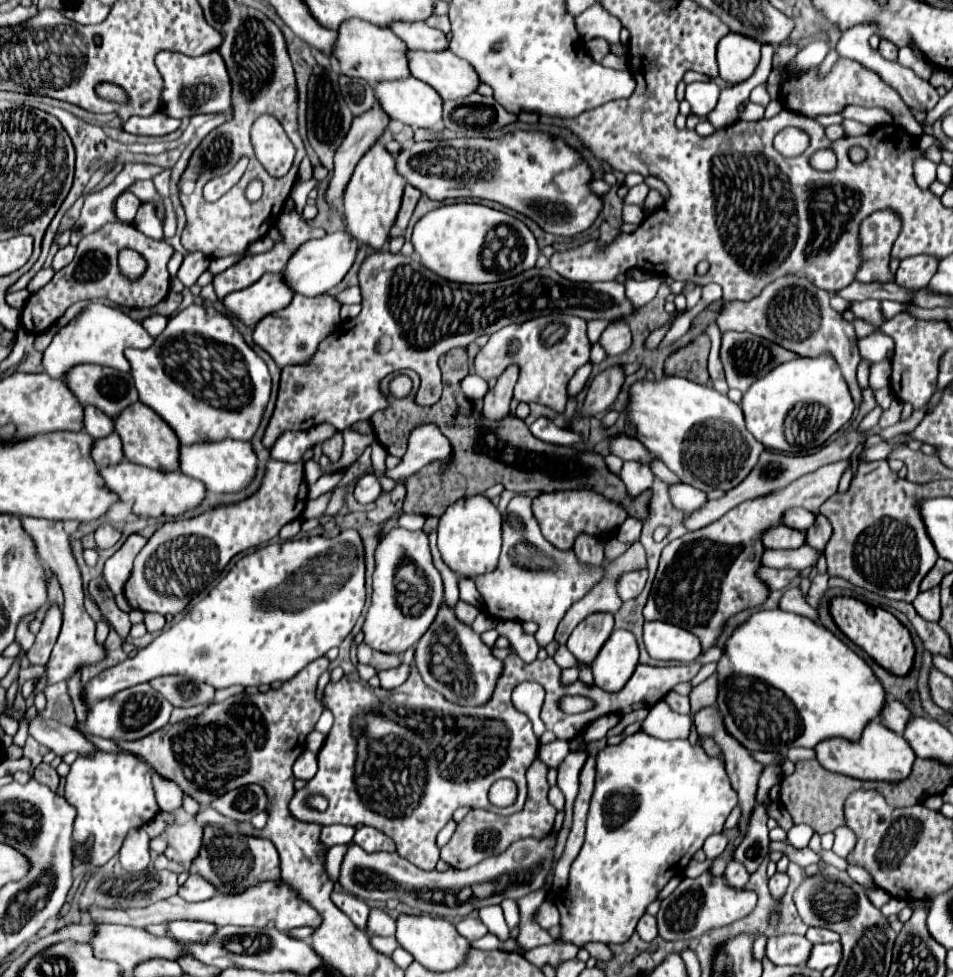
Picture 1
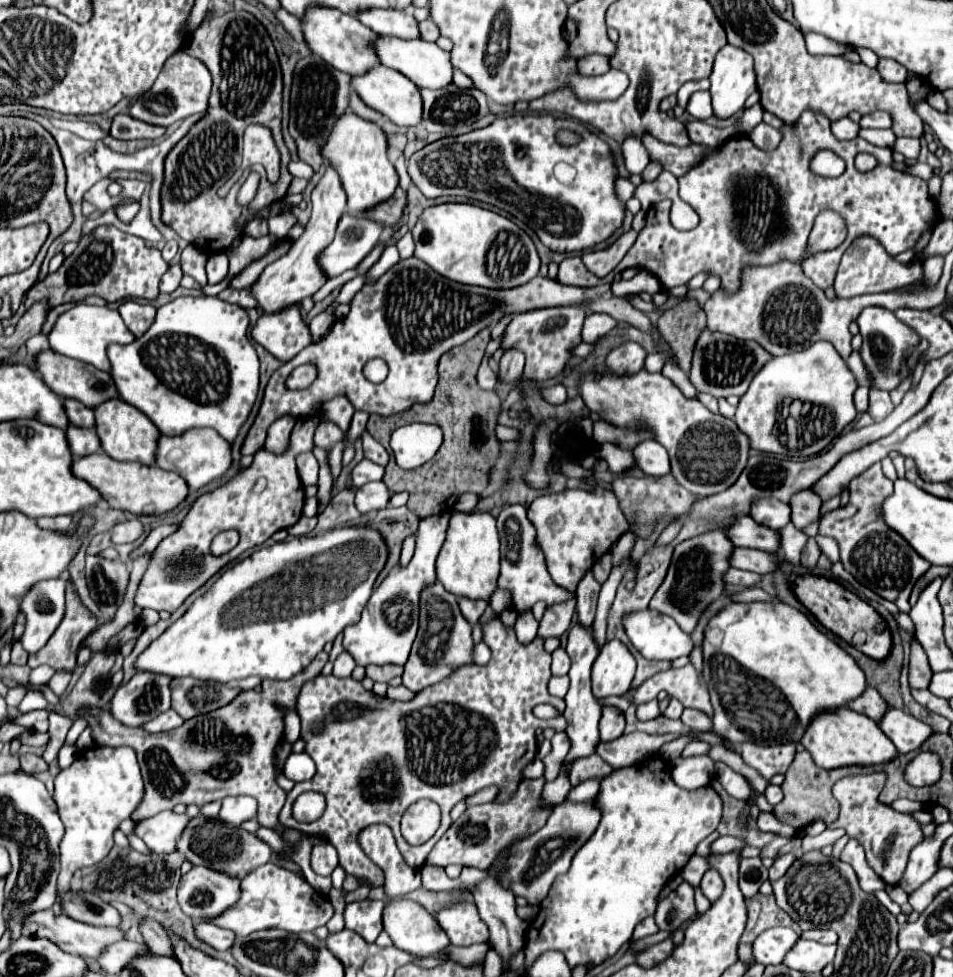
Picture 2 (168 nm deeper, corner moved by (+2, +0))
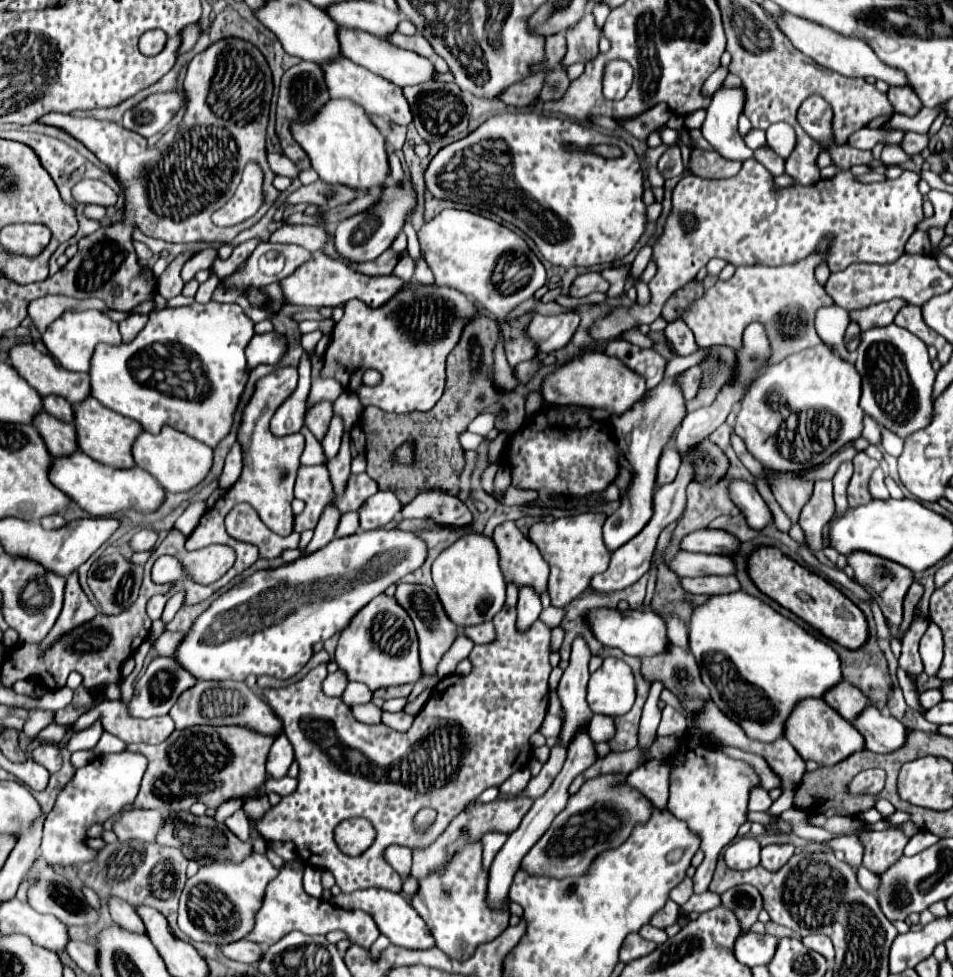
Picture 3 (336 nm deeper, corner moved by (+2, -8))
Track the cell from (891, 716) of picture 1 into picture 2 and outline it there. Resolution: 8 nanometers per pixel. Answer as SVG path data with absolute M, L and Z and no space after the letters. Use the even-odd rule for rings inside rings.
M866 688L866 692L860 696L860 698L856 698L856 700L852 700L850 704L848 704L848 708L850 710L856 710L856 712L860 712L860 714L866 714L868 718L872 718L874 722L880 722L880 718L886 714L886 710L888 710L888 704L884 702L884 698L874 690L874 688Z

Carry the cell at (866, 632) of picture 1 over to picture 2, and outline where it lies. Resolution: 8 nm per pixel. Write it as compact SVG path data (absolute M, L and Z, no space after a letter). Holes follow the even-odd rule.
M804 576L804 578L792 578L794 582L794 594L798 600L818 618L818 622L852 644L856 650L864 652L866 656L874 660L886 660L892 652L892 632L884 618L864 600L860 600L856 594L846 590L834 580L818 578L818 576Z

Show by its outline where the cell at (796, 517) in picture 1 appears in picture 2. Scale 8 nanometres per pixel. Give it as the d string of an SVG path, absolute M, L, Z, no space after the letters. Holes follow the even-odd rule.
M776 498L756 500L752 504L752 510L750 510L750 516L758 524L774 528L774 530L784 528L790 522L790 514L792 514L792 508L788 506L788 502L780 502Z

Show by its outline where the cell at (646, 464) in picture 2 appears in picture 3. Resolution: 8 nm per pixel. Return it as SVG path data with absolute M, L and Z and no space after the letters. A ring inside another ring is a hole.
M664 448L660 464L658 464L656 484L664 486L664 484L672 482L676 478L676 474L678 474L678 468L680 468L680 454L674 448Z

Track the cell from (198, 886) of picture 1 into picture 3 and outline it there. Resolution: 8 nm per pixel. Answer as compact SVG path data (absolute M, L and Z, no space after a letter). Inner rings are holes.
M252 852L242 862L222 860L200 866L200 870L188 878L178 908L178 926L192 940L208 942L216 946L232 944L246 938L252 932L256 910L262 906L266 884L276 876L276 868L264 854Z

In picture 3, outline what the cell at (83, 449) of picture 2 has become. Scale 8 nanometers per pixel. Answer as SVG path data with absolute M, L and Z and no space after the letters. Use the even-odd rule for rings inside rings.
M40 410L32 420L32 426L44 438L44 444L48 446L48 452L52 454L52 458L68 456L78 450L76 430L72 424L60 422L58 418L52 418L48 412Z

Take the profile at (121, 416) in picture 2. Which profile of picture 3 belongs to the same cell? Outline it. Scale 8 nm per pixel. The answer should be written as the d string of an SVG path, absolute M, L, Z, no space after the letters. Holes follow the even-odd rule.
M86 398L86 402L74 404L74 428L76 428L76 442L80 452L88 454L92 460L114 466L114 468L132 468L132 444L136 436L142 432L142 426L136 420L120 416L108 408L104 408L96 398Z

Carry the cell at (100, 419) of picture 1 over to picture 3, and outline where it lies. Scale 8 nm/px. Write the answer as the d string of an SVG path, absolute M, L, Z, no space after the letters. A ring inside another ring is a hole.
M48 396L48 398L42 398L42 408L52 414L54 418L62 420L62 422L68 422L72 424L74 422L74 414L72 414L72 404L60 396Z

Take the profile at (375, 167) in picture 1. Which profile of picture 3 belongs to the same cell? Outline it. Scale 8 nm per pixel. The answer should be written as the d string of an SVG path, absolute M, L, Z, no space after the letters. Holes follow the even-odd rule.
M330 98L330 102L318 110L316 118L296 120L292 122L290 130L302 150L308 154L312 168L318 172L320 180L328 184L342 182L356 190L384 186L388 174L386 142L362 106L356 106L344 98Z

